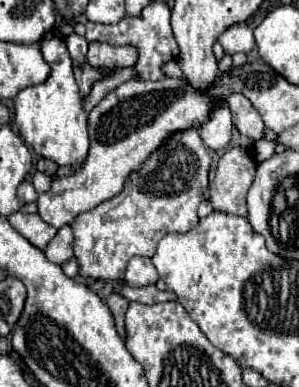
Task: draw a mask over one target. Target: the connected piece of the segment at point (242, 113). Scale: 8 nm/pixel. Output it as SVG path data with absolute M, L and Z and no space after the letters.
M230 93L228 105L230 105L232 121L234 121L236 129L252 141L262 139L264 123L260 119L260 113L254 109L254 105L242 93Z

